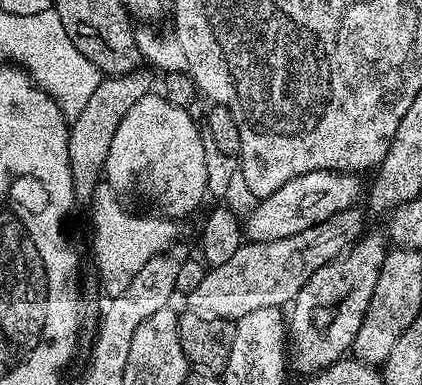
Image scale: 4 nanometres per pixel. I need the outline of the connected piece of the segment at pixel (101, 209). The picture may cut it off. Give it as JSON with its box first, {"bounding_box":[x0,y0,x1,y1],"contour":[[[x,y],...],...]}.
{"bounding_box":[90,183,177,298],"contour":[[[107,183],[99,185],[90,202],[94,245],[104,256],[104,265],[98,269],[100,285],[108,292],[109,298],[122,295],[122,291],[130,287],[130,279],[138,275],[138,271],[149,262],[150,258],[170,249],[177,240],[175,220],[159,215],[136,217],[130,215],[121,205],[123,205],[121,198],[116,196]]]}

